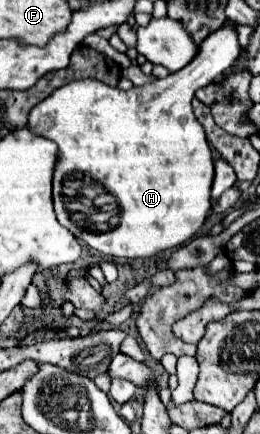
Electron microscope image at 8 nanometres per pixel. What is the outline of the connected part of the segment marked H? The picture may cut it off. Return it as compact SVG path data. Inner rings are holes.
M225 20L225 24L213 32L211 36L207 36L203 42L201 42L201 48L199 48L199 54L193 58L191 64L187 64L183 70L179 72L173 72L169 74L167 78L163 80L153 80L145 86L139 86L139 88L131 88L127 92L119 90L119 88L111 88L103 82L97 82L93 78L87 78L87 80L75 80L75 82L69 82L67 86L61 86L59 90L55 90L55 94L51 94L49 98L45 98L43 102L39 102L39 106L35 106L29 114L29 128L49 140L53 140L57 146L59 146L59 156L57 156L57 166L55 166L55 176L53 176L53 204L55 204L55 214L57 214L57 220L69 230L73 232L75 238L83 240L85 244L89 244L91 248L95 248L97 252L101 254L107 254L107 256L115 256L115 258L149 258L149 256L155 256L163 250L169 250L169 248L175 248L175 246L181 246L185 240L189 240L205 222L209 210L211 210L211 182L213 182L213 152L211 152L211 146L205 138L205 132L203 132L203 126L199 126L193 110L191 110L191 100L195 96L195 92L207 84L213 82L215 76L219 76L223 70L227 70L227 66L231 66L235 62L235 58L239 56L239 42L237 42L237 32L235 32L235 22L231 20ZM107 194L107 200L101 200L97 202L99 196Z

